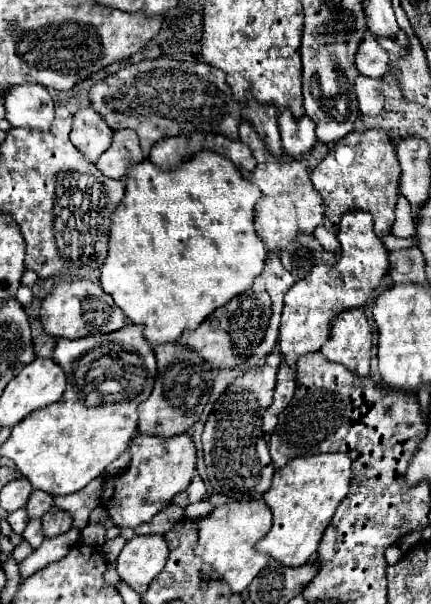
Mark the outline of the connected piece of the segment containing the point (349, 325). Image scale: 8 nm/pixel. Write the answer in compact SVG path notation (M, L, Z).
M362 309L342 311L330 323L330 337L320 353L336 363L342 363L360 377L370 373L372 331Z

